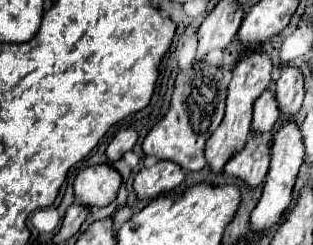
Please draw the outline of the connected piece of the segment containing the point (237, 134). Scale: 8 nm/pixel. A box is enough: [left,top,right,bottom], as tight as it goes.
[206,51,272,173]

